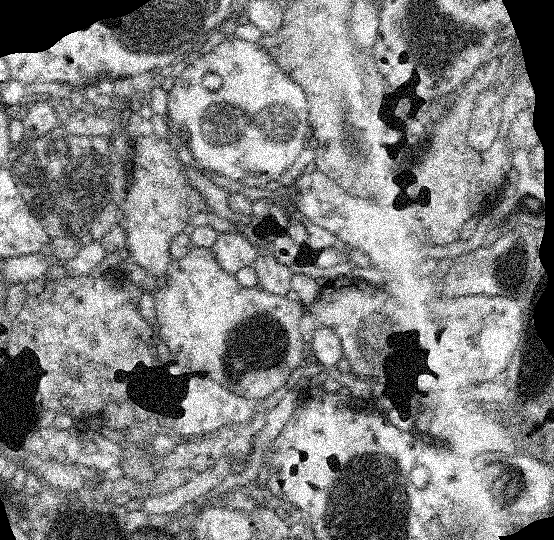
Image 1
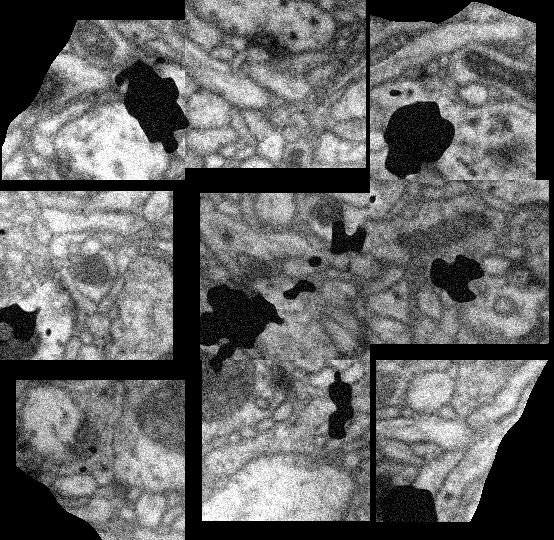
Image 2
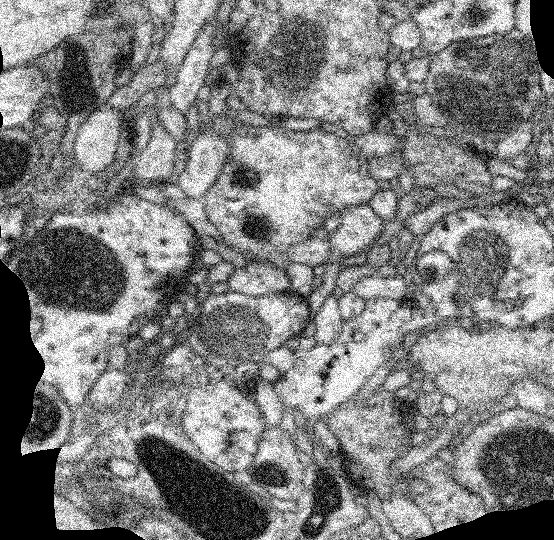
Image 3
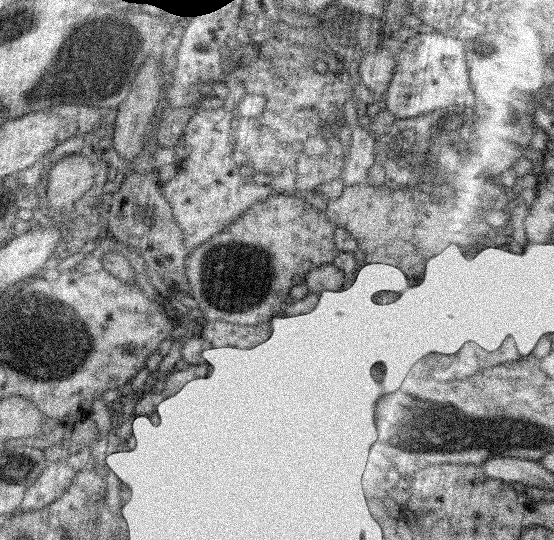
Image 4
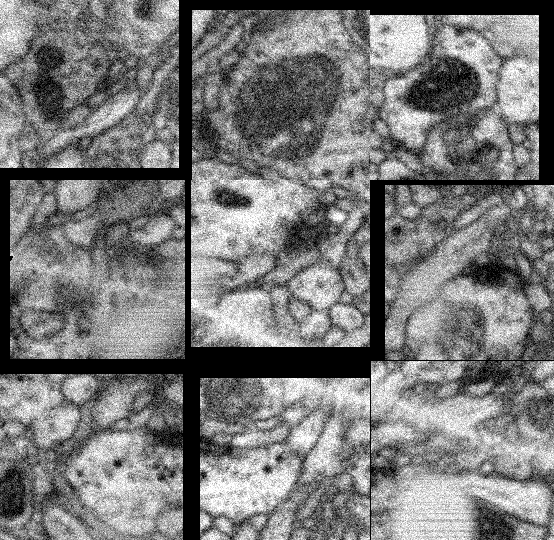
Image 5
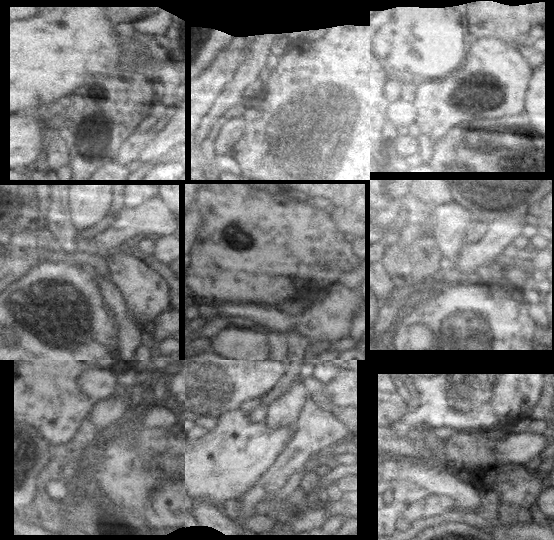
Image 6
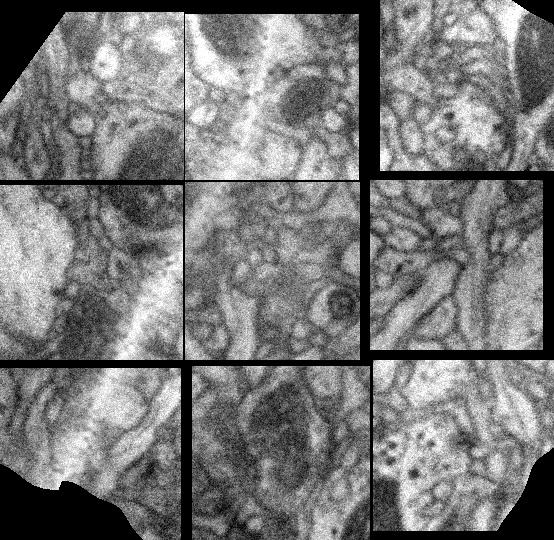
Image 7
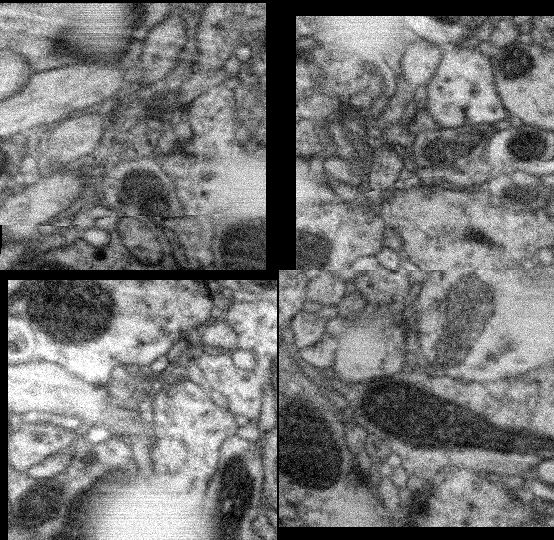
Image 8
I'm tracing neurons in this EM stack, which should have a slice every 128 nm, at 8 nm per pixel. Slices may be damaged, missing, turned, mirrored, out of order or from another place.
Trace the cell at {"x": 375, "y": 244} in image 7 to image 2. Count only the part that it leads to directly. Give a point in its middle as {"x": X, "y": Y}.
{"x": 272, "y": 200}

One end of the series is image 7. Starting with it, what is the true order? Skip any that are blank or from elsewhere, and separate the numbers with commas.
7, 2, 5, 6, 3, 1, 4, 8

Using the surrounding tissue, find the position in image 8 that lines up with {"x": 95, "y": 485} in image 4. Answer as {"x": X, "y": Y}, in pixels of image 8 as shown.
{"x": 114, "y": 458}

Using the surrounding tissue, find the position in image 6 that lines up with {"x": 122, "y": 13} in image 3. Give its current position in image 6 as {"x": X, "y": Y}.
{"x": 148, "y": 66}

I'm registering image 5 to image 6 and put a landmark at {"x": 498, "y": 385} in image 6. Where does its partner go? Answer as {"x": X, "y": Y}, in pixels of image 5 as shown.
{"x": 487, "y": 344}

